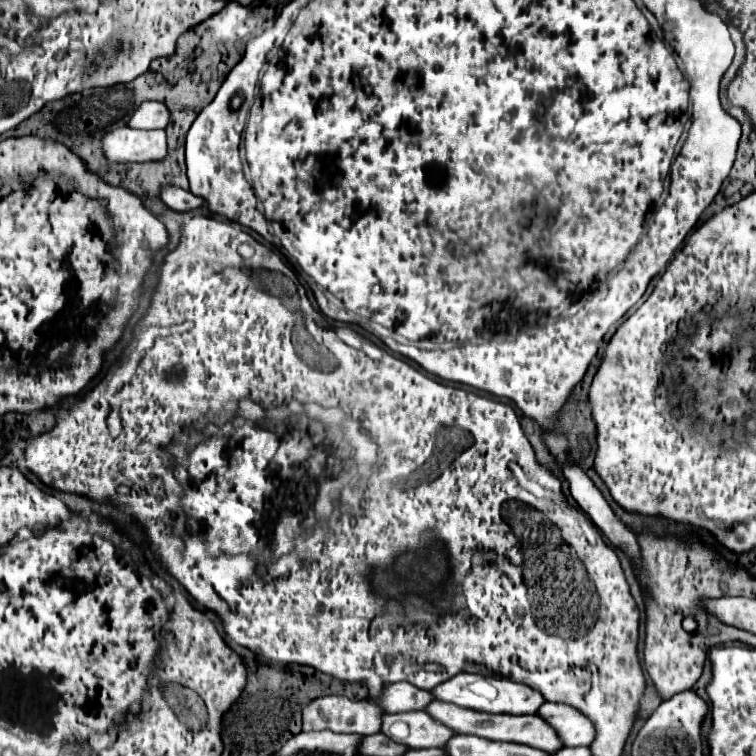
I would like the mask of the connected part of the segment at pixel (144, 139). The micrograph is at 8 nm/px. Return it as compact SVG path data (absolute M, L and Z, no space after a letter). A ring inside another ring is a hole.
M119 126L101 138L107 162L149 162L163 160L167 154L165 130L133 130Z

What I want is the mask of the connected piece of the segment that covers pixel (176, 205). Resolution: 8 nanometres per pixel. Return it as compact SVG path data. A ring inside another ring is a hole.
M163 186L161 188L161 200L171 210L179 210L179 212L187 212L187 210L203 206L203 198L191 194L189 190L183 190L179 186Z

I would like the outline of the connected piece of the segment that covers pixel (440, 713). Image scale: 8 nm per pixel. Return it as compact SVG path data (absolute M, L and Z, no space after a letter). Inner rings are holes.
M433 700L429 706L425 706L425 712L431 718L435 718L437 722L441 722L447 728L451 728L453 732L457 732L457 734L473 734L473 736L487 738L487 740L525 744L525 746L533 746L537 750L543 750L547 754L553 754L561 748L557 732L547 722L541 722L541 718L537 718L537 716L513 718L509 714L499 714L499 716L495 716L495 714L477 714L475 710L461 710L461 706L453 706L449 702L437 702L437 700Z

